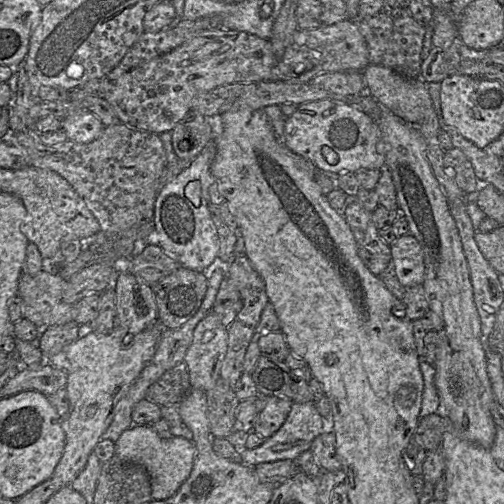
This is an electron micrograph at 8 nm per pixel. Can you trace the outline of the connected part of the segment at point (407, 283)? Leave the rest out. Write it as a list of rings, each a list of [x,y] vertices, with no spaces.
[[[411,234],[399,236],[390,246],[391,268],[406,289],[422,285],[425,267],[422,248]]]

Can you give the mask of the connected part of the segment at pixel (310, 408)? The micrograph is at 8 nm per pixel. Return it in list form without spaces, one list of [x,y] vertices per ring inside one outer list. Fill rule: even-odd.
[[[293,402],[291,410],[281,428],[267,438],[261,445],[253,449],[245,449],[240,453],[242,463],[246,466],[255,466],[259,463],[279,460],[294,460],[302,452],[309,450],[312,441],[324,432],[324,419],[318,413],[316,402]]]

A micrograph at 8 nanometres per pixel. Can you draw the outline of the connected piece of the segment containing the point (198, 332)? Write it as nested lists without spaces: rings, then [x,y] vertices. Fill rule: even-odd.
[[[214,312],[198,323],[184,362],[190,375],[192,388],[205,392],[214,388],[228,347],[228,329]]]

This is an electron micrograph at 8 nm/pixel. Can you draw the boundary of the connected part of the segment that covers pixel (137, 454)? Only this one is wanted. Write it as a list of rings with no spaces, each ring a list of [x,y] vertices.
[[[132,425],[115,442],[115,455],[120,459],[143,466],[150,476],[152,500],[172,497],[191,473],[195,445],[192,440],[173,436],[162,439],[147,425]]]

